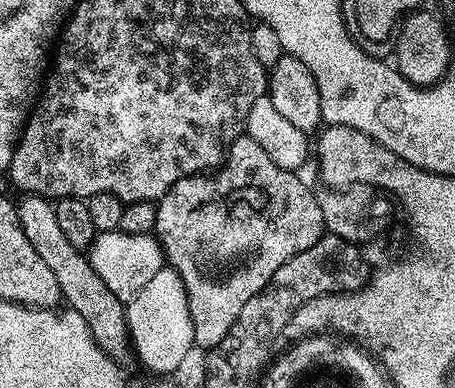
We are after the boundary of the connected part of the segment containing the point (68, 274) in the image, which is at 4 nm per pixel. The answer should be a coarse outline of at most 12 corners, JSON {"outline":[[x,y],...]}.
{"outline":[[53,200],[17,202],[63,302],[111,359],[130,355],[125,304],[66,241]]}

